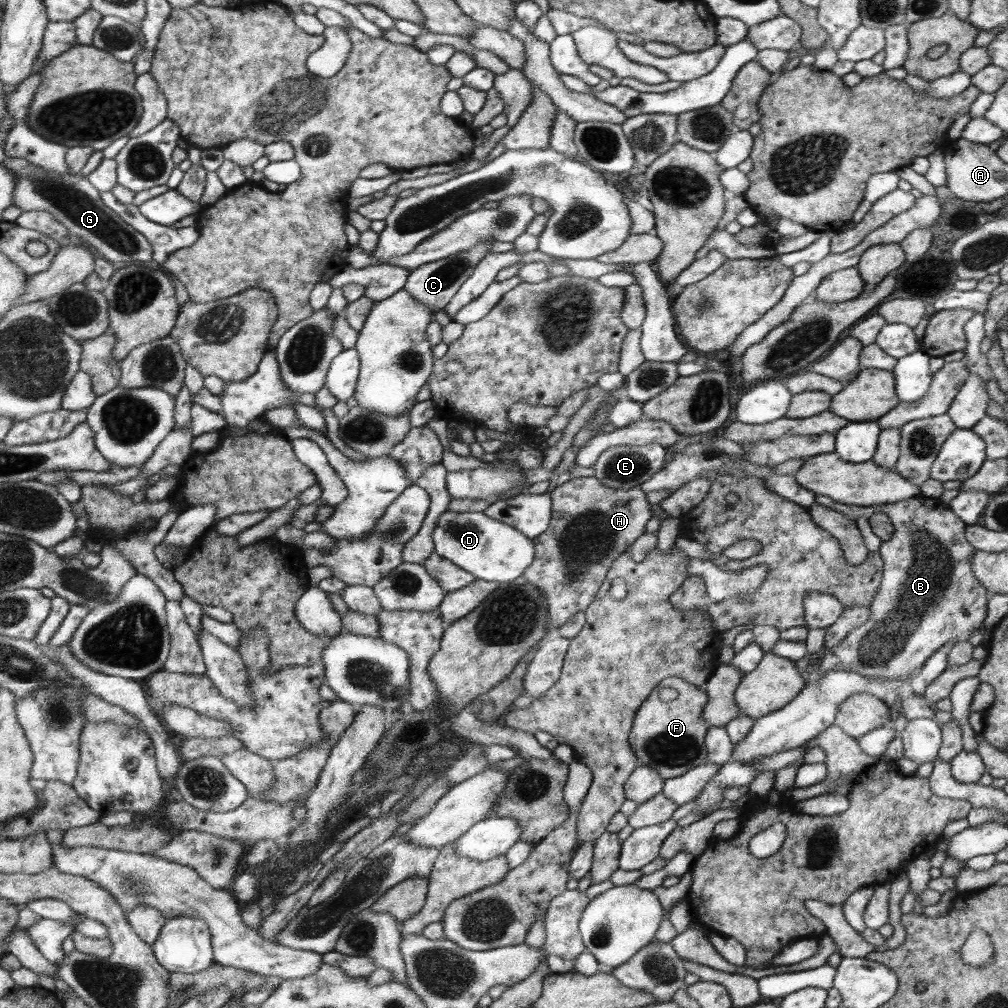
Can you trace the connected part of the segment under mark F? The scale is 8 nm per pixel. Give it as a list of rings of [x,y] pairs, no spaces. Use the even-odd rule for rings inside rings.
[[[668,677],[659,681],[635,712],[628,736],[628,743],[638,762],[656,770],[663,780],[677,778],[708,762],[705,748],[708,724],[703,718],[706,703],[708,694],[681,678]],[[661,688],[674,688],[678,691],[678,697],[663,702],[658,697]]]

